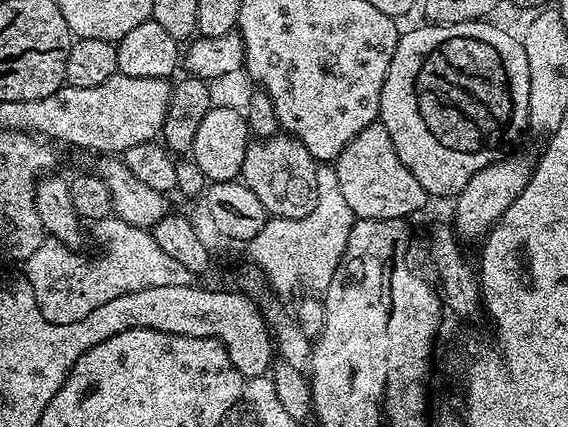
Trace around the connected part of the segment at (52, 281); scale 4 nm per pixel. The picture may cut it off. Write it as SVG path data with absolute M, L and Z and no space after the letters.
M116 215L104 217L96 222L97 237L101 240L101 254L98 257L84 257L76 253L76 248L67 246L56 239L46 239L33 255L23 262L23 275L31 283L31 291L35 291L35 303L39 303L39 311L43 311L45 320L53 325L70 325L81 321L95 307L103 307L107 299L115 299L121 293L130 293L136 289L147 287L179 287L180 285L192 285L195 275L183 267L183 263L175 263L159 243L155 243L152 232L145 231L138 235L126 228L125 220Z

